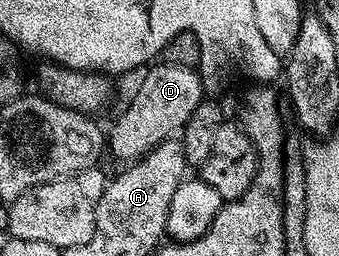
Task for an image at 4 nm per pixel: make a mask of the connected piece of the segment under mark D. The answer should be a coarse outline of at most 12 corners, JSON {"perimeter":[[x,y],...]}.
{"perimeter":[[154,63],[108,133],[136,162],[206,95],[197,68]]}

